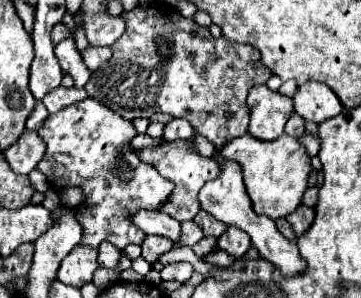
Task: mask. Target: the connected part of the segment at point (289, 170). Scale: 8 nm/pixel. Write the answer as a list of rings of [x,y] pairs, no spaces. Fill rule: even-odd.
[[[246,133],[242,137],[230,139],[220,149],[220,155],[224,155],[228,161],[240,163],[246,193],[250,195],[252,209],[258,215],[280,219],[296,211],[304,191],[308,189],[308,175],[312,171],[310,157],[298,139],[290,135],[282,135],[276,141],[260,141]]]

